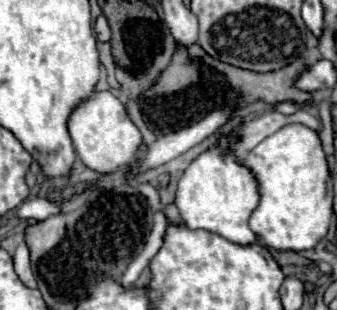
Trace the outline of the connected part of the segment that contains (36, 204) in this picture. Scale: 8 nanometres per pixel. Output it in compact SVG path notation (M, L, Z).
M35 198L33 202L25 202L17 212L19 218L27 218L27 220L31 220L31 218L33 220L45 220L53 214L59 214L59 206L45 200L45 198Z

